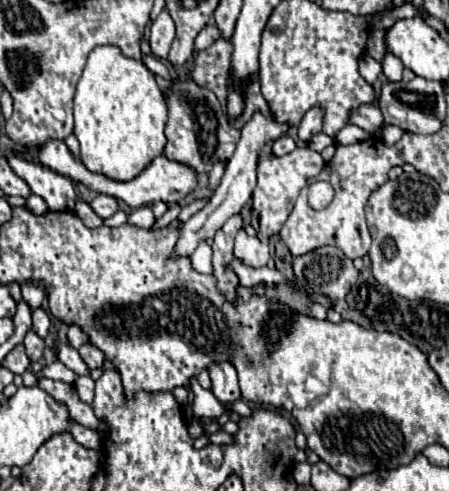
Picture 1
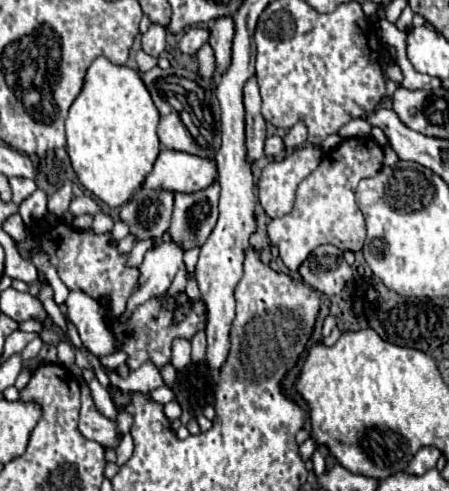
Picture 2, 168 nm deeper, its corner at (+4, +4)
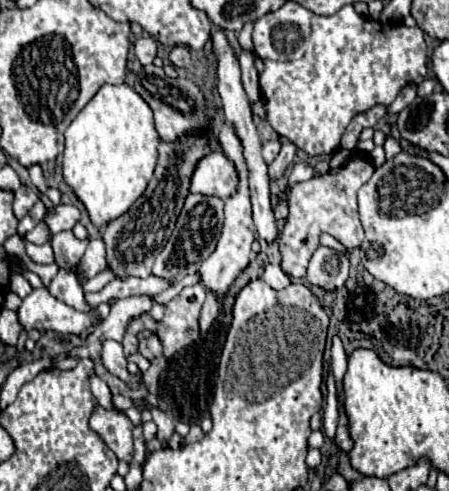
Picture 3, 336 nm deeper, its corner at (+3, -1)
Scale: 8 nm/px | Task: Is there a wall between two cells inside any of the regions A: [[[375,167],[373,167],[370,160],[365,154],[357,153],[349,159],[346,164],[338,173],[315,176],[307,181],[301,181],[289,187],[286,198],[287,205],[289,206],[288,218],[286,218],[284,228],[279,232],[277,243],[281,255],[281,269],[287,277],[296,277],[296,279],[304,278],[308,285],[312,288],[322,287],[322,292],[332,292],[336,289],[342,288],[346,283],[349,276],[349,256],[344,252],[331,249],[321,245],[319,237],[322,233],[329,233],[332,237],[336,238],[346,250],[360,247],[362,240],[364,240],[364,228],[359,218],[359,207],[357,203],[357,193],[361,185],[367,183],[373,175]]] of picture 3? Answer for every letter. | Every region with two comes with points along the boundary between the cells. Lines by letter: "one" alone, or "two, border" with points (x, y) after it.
A: two, border (320, 244), (309, 258), (304, 278)

